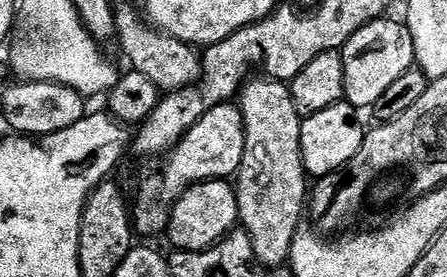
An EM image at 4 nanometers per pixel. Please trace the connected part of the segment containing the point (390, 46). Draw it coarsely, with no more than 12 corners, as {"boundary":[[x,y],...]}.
{"boundary":[[381,17],[338,54],[344,99],[377,101],[414,66],[407,26]]}

